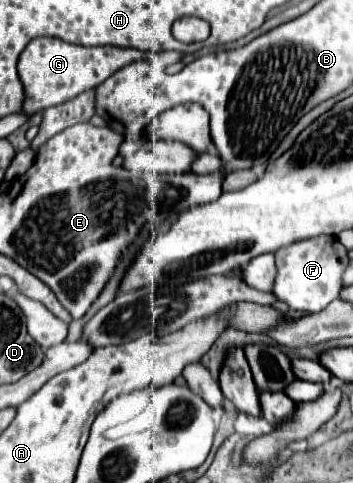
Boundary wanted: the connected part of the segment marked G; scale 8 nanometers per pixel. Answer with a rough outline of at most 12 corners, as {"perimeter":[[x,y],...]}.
{"perimeter":[[36,38],[20,54],[30,86],[96,88],[118,68],[148,60],[165,68],[175,51],[78,46]]}

